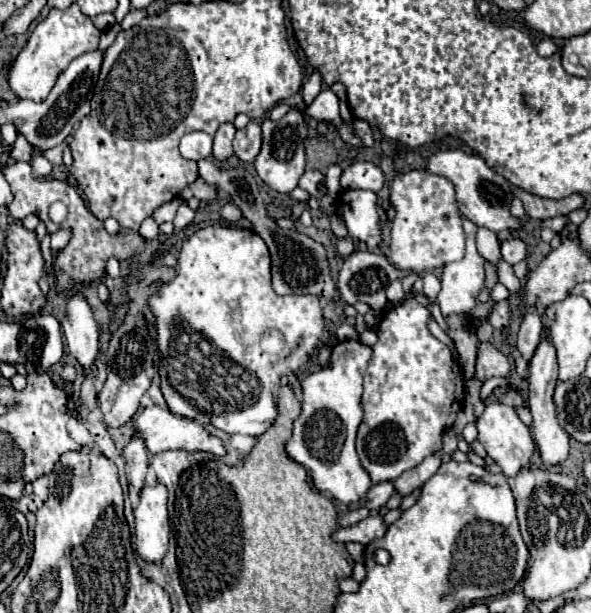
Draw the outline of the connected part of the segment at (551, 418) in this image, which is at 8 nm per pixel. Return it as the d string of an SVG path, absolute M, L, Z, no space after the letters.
M541 339L533 359L531 359L531 367L529 367L529 399L527 399L527 407L531 411L533 417L533 439L537 445L537 451L541 455L541 461L547 467L555 467L559 463L563 463L567 459L569 453L569 435L565 435L565 431L561 429L561 425L557 423L557 411L553 407L553 387L557 385L557 357L553 351L553 345L547 339Z

